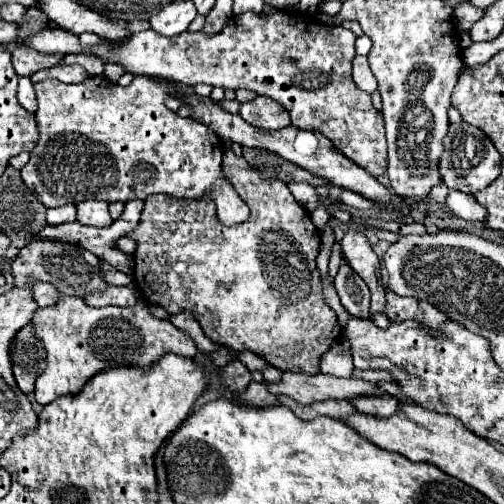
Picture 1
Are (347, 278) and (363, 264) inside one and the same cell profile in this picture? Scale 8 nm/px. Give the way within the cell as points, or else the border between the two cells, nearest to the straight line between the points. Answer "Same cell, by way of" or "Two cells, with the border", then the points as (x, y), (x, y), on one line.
Two cells, with the border (341, 255), (344, 255), (347, 263), (354, 269), (354, 272), (357, 272), (368, 285), (371, 294), (368, 319)

